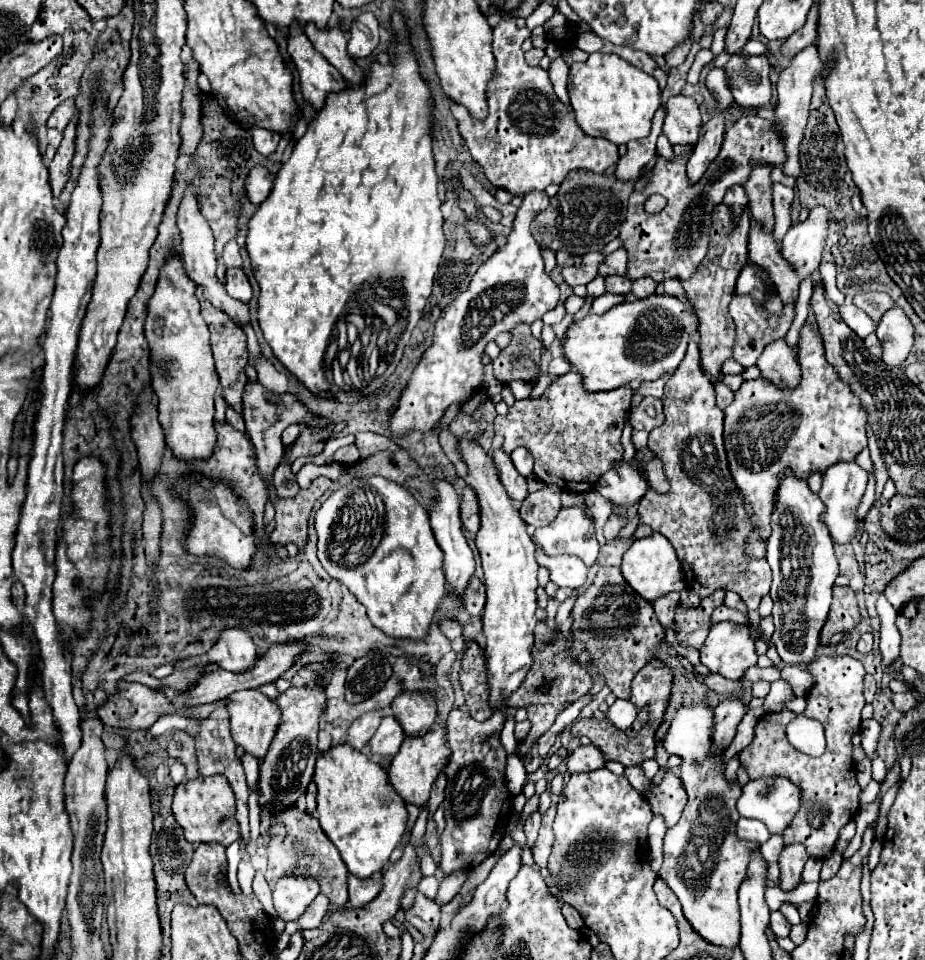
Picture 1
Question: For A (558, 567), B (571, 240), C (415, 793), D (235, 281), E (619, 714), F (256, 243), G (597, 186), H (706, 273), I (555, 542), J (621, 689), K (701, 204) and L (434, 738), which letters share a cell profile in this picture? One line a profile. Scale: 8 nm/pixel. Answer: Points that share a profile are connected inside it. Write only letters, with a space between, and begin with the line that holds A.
A
B G
C L
D
E
F
H
I
J
K

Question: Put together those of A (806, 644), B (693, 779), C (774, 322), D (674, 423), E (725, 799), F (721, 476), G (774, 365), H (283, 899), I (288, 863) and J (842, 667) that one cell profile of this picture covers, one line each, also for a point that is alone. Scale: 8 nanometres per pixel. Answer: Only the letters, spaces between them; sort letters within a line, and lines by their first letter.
A
B E
C
D F
G
H
I
J

